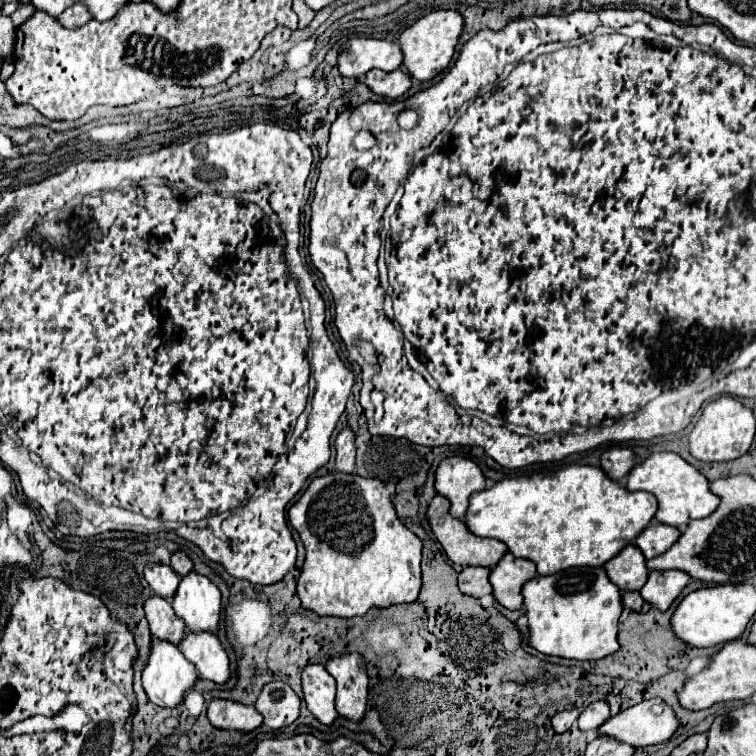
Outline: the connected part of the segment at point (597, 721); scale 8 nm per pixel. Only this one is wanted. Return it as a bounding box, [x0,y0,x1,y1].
[579,702,609,732]

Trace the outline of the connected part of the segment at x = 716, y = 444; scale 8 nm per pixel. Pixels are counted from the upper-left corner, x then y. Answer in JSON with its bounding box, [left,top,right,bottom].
[689,396,755,462]

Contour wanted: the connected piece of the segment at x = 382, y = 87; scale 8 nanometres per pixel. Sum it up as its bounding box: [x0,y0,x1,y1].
[365,70,411,98]

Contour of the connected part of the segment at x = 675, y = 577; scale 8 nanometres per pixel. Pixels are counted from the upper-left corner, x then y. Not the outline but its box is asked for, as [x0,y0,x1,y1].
[639,570,689,610]

